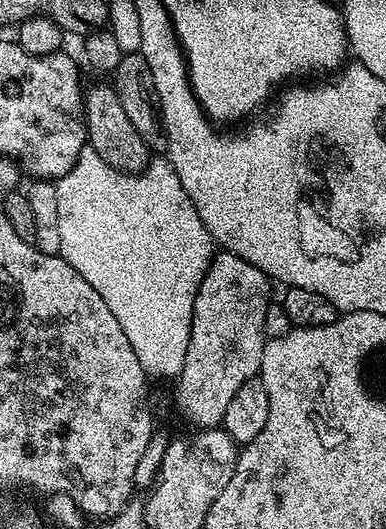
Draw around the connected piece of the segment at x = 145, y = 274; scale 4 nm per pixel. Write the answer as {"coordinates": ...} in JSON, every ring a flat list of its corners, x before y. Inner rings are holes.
{"coordinates":[[85,148,78,156,74,166,70,168,70,172,66,172,58,179,56,191,58,192,59,257,70,263,78,272,78,276,82,276,82,280,86,280,86,284,90,284,90,288,94,288,94,292,98,292,98,296,102,296,102,300,106,300,106,308,110,308,110,312,114,312,118,324,122,324,122,332,126,332,126,340,130,340,130,348,134,348,144,373,153,379,175,379,186,364,186,352,190,344,190,328,192,327,196,293,206,276,208,265,212,263,214,257,212,233,208,231,206,224,202,224,202,216,198,216,198,208,194,208,190,196,186,196,186,188,182,188,182,180,178,180,178,172,174,172,174,168,169,164,167,157,156,156,149,161,140,173,123,174,120,170,115,170,110,164,106,164,106,160,102,160,102,156,98,156,98,152]]}

